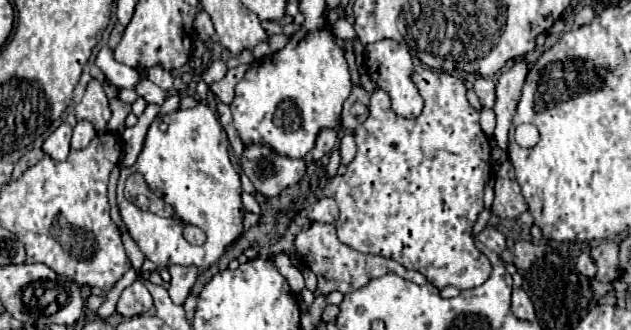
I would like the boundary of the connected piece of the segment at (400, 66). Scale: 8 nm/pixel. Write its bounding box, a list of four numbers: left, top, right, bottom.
[366,40,422,118]

